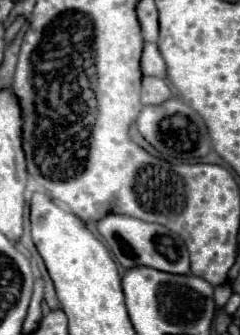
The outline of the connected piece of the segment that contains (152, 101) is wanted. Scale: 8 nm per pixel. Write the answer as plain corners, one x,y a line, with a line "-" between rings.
143,77
143,91
141,91
143,105
159,105
169,97
173,97
173,91
165,79

